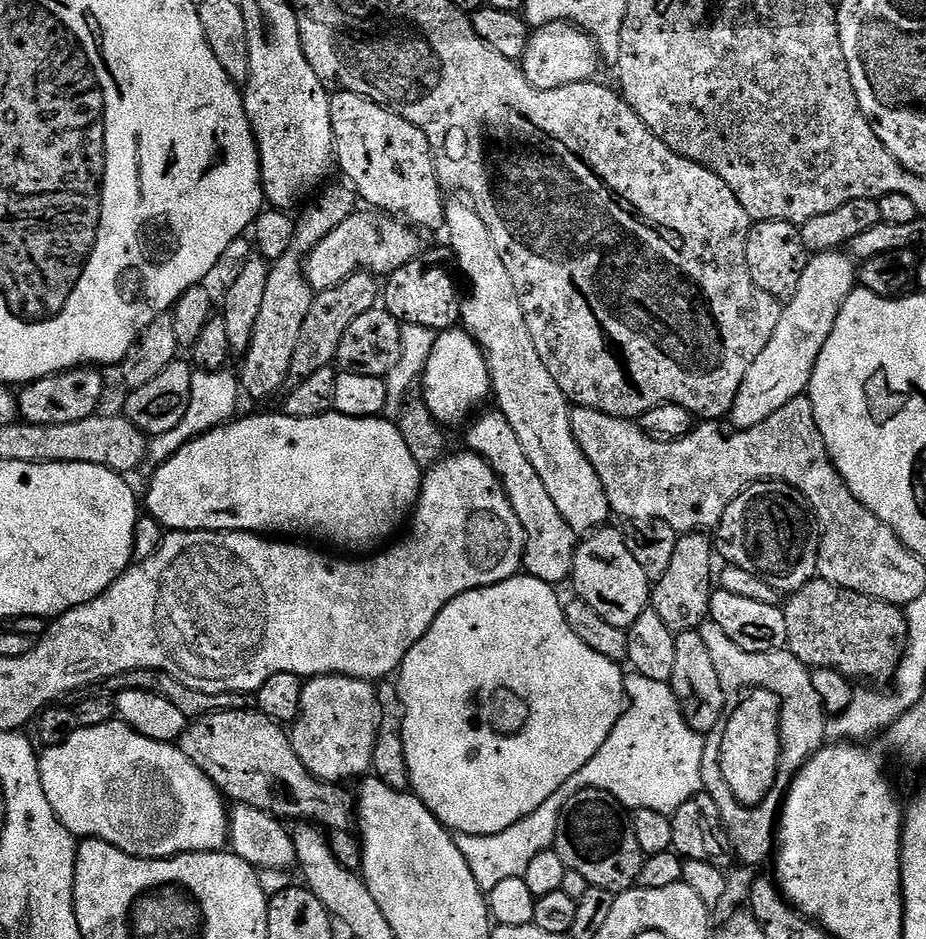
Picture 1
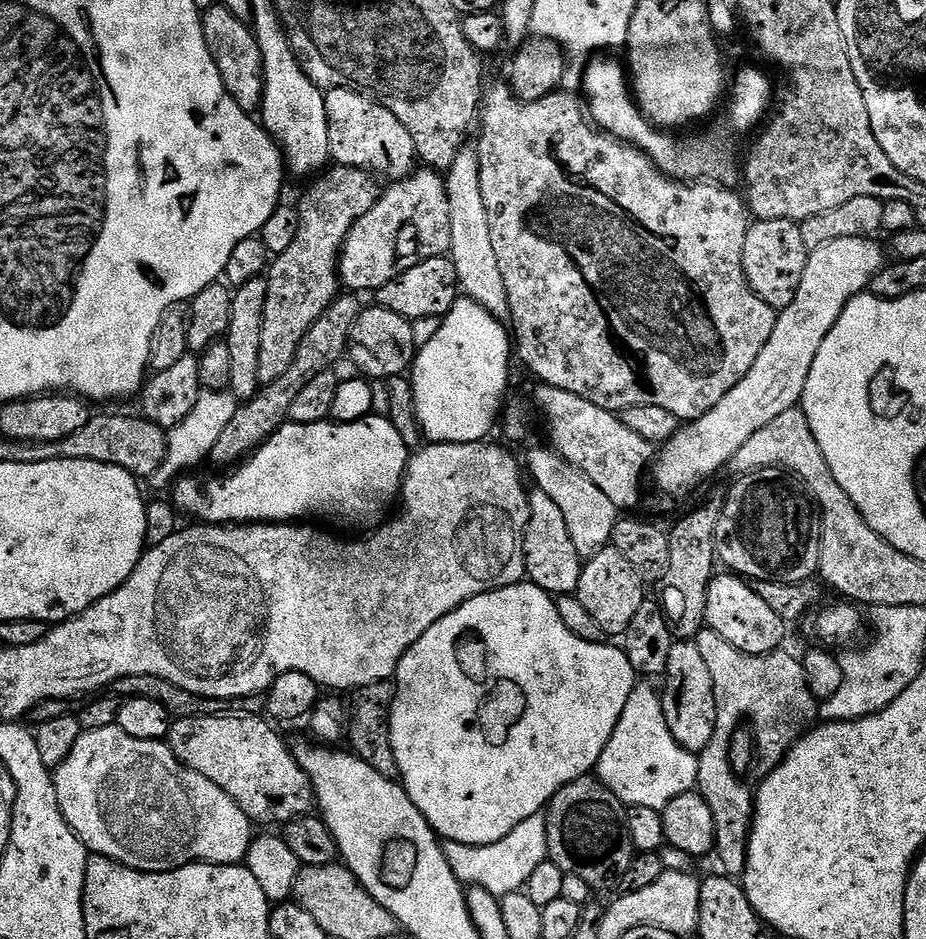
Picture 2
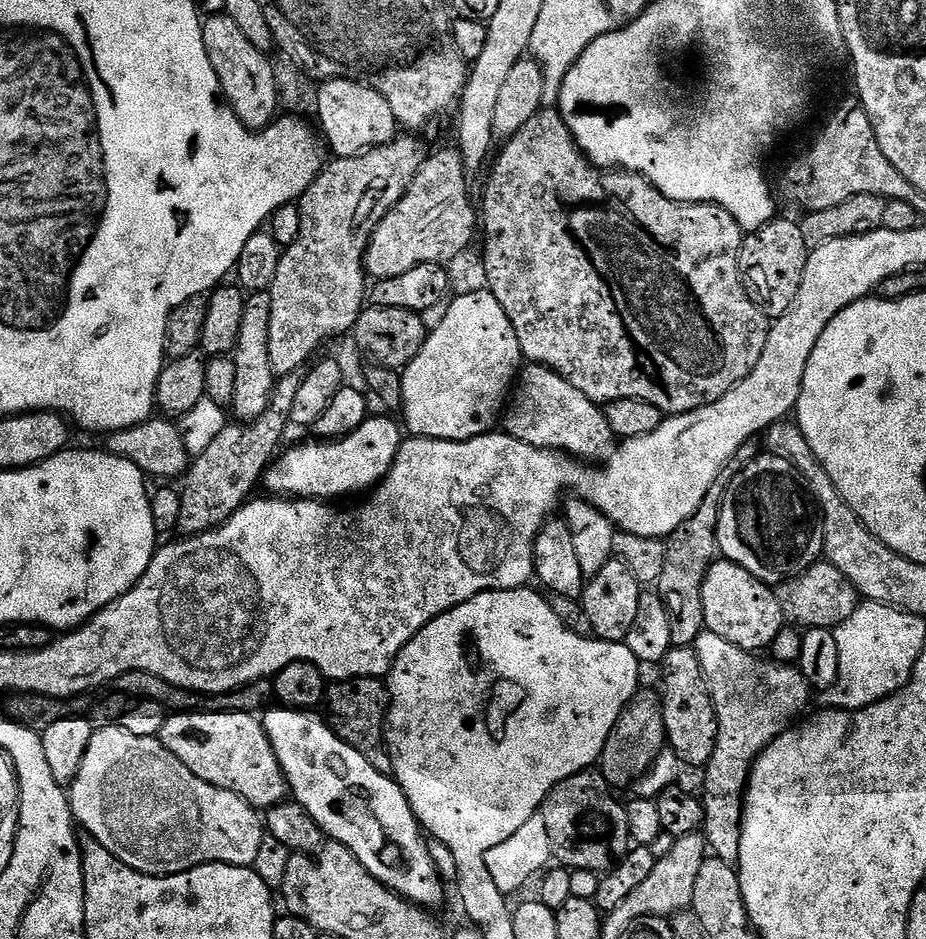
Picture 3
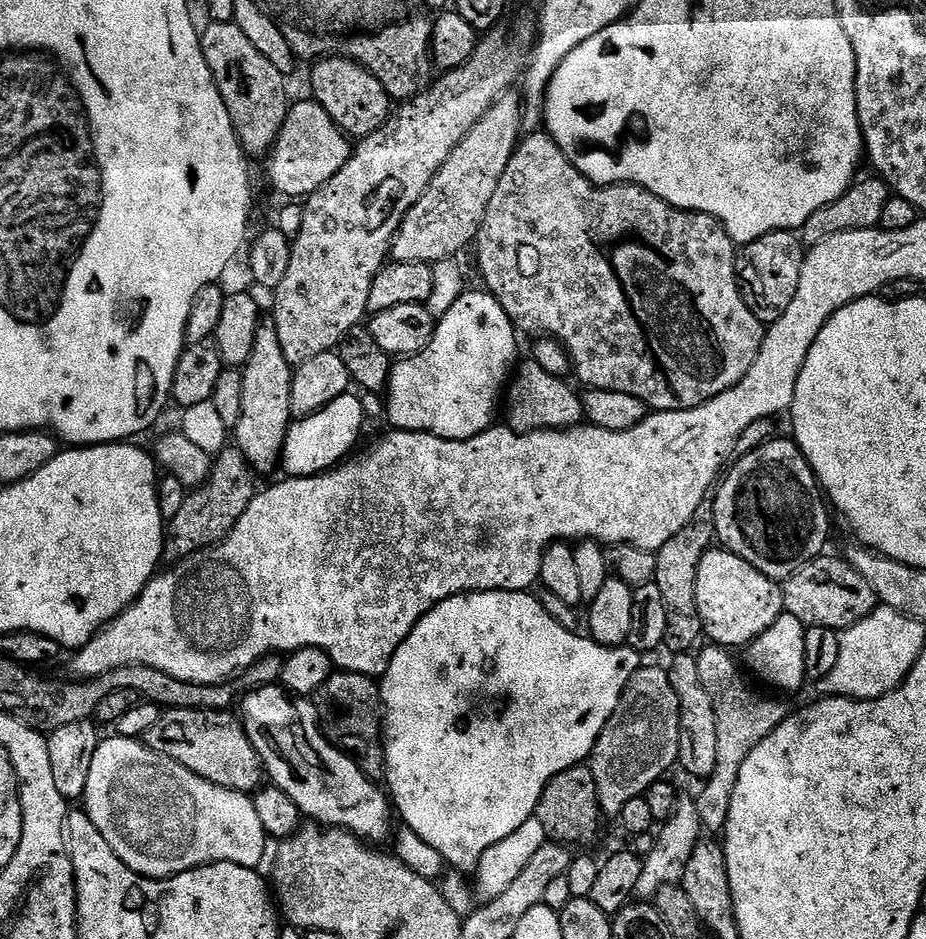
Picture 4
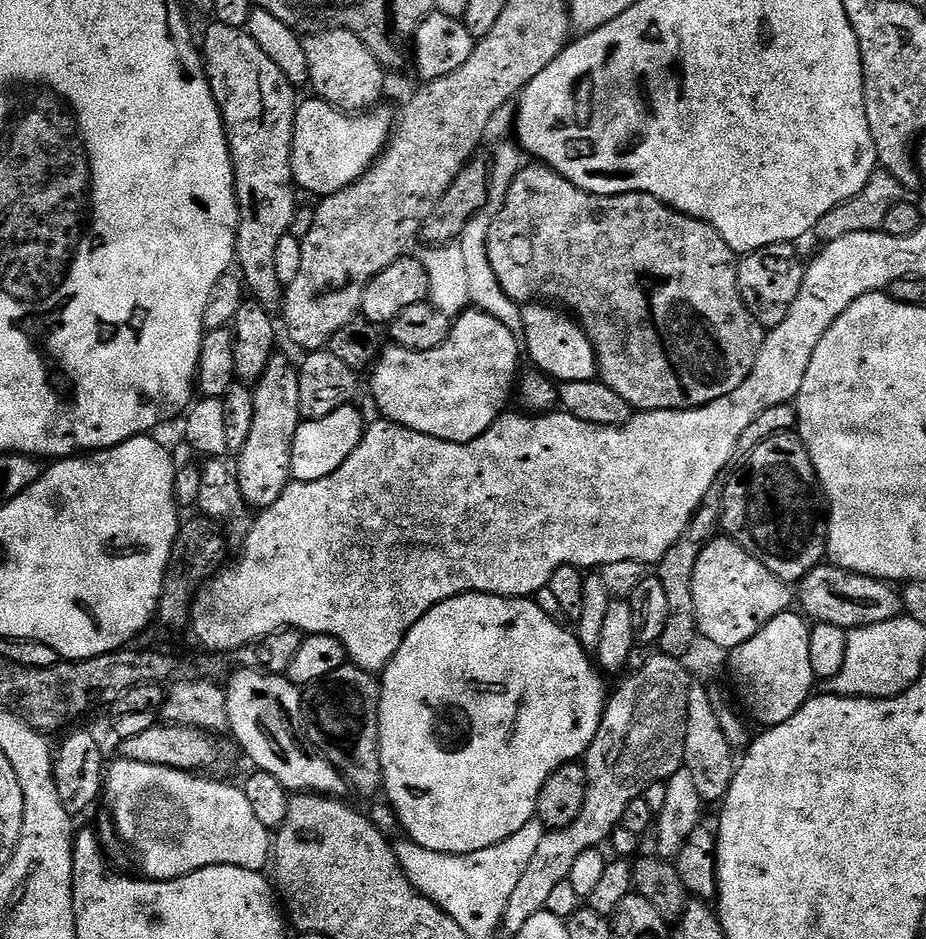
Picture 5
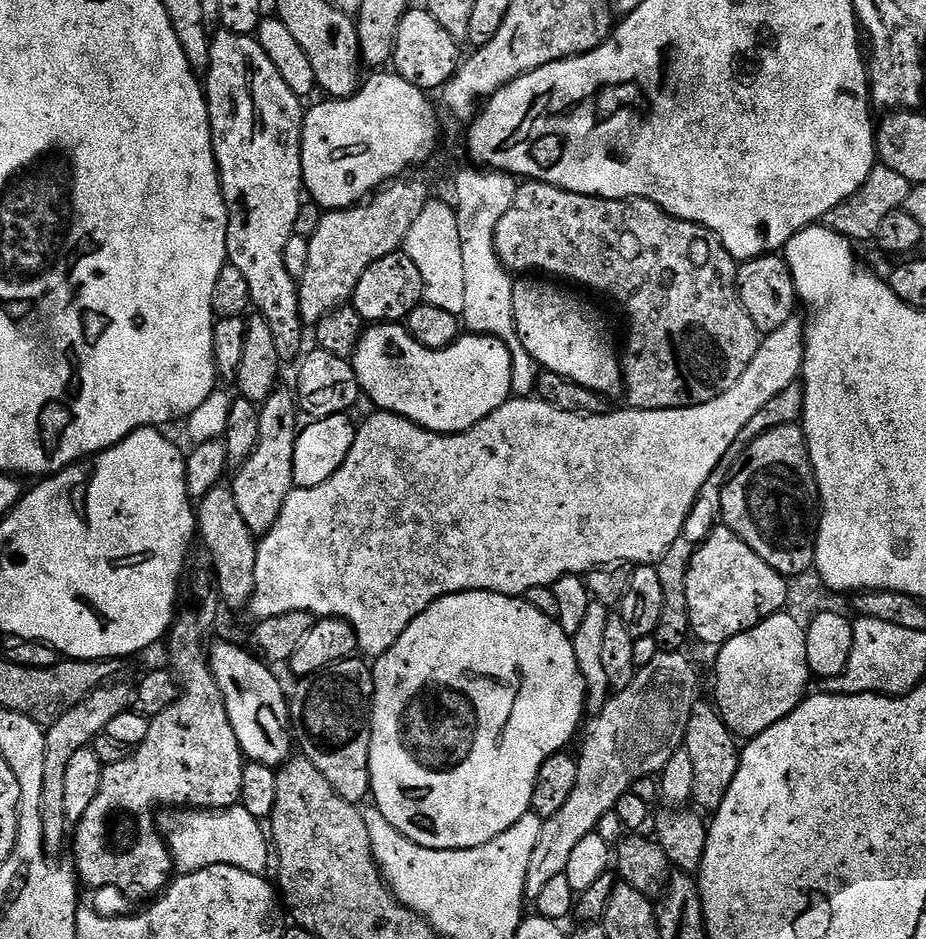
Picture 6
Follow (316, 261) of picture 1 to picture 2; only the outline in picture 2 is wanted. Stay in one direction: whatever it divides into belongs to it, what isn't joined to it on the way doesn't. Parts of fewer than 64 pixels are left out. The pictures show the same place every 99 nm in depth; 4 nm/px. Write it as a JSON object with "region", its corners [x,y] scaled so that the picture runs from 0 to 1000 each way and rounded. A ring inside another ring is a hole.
{"region":[[[458,177],[446,182],[437,192],[420,195],[419,200],[416,199],[411,203],[406,217],[400,224],[395,224],[395,228],[391,228],[387,236],[382,236],[382,241],[371,255],[371,261],[367,263],[365,293],[373,308],[384,313],[404,313],[413,305],[417,305],[421,296],[430,296],[430,292],[443,288],[443,283],[451,283],[451,279],[460,275],[473,275],[487,269],[486,215],[479,193],[481,188],[474,182]]]}

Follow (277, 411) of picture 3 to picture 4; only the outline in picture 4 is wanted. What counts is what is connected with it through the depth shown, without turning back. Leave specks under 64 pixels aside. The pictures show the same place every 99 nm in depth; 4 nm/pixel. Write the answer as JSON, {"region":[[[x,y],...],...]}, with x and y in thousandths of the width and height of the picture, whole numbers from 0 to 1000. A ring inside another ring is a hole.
{"region":[[[247,475],[232,487],[229,505],[219,519],[204,523],[197,535],[197,543],[180,559],[176,595],[181,599],[202,596],[221,586],[240,579],[266,547],[270,535],[276,529],[278,508],[268,496],[259,478]]]}

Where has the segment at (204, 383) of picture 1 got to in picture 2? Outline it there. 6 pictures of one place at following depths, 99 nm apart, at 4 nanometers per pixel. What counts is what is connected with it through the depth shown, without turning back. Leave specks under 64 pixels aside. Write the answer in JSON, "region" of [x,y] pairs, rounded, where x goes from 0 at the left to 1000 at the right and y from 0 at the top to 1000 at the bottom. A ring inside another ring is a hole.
{"region":[[[249,415],[240,417],[217,416],[214,428],[210,428],[210,437],[205,437],[205,441],[201,441],[201,445],[197,445],[197,449],[192,449],[188,455],[180,457],[181,474],[179,475],[179,488],[175,492],[175,496],[171,496],[168,504],[163,507],[162,515],[164,515],[165,525],[173,526],[178,522],[185,521],[190,512],[200,506],[202,498],[212,498],[219,490],[224,491],[228,487],[231,474],[234,473],[238,463],[244,459],[244,454],[252,447],[253,441],[257,433],[255,421]]]}

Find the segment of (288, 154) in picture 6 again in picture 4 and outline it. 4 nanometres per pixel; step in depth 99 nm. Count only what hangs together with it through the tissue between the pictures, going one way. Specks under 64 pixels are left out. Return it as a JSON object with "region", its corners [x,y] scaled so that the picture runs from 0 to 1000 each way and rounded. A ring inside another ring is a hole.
{"region":[[[254,23],[248,26],[224,27],[216,39],[216,48],[220,54],[222,66],[227,70],[227,79],[240,100],[240,109],[244,109],[244,117],[248,117],[251,133],[259,154],[269,167],[288,167],[295,153],[302,145],[311,125],[313,105],[307,95],[309,82],[257,32]]]}

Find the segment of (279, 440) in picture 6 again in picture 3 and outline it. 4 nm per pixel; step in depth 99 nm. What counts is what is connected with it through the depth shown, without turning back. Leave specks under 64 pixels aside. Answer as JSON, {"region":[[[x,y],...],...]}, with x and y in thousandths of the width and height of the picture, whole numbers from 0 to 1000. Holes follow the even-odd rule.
{"region":[[[293,310],[271,312],[263,321],[261,330],[261,351],[257,351],[257,364],[253,376],[256,390],[252,428],[248,439],[256,448],[278,447],[294,423],[300,401],[292,390],[292,322]]]}

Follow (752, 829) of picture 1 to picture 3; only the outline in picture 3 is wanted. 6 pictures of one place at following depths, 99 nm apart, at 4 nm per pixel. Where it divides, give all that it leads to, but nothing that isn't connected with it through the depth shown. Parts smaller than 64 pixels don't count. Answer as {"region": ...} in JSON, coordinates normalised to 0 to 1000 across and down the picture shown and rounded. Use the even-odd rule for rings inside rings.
{"region":[[[761,671],[752,681],[749,689],[756,707],[769,707],[769,711],[758,711],[758,718],[773,757],[774,770],[771,803],[758,822],[760,825],[758,889],[763,906],[768,911],[780,914],[780,918],[794,921],[799,908],[799,876],[803,866],[803,845],[812,816],[837,784],[851,778],[869,761],[868,753],[873,750],[875,734],[860,707],[844,707],[833,701],[817,703],[821,702],[817,698],[784,684],[784,679],[775,679],[775,675],[770,673]]]}

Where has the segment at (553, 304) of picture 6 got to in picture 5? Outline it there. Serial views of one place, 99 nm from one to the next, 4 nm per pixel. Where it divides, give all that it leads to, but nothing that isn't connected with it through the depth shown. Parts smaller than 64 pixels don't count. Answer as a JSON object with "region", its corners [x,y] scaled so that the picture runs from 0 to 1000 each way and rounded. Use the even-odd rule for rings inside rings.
{"region":[[[587,322],[565,325],[564,366],[568,372],[569,382],[571,379],[582,395],[595,400],[600,407],[633,407],[645,404],[644,374],[639,372],[637,360],[617,335],[605,337],[604,331],[606,332],[604,327],[593,326]]]}

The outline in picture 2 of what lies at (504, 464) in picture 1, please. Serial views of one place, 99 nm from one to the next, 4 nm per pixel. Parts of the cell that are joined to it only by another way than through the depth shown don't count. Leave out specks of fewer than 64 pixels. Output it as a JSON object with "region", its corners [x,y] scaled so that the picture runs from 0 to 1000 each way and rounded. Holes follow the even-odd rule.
{"region":[[[582,522],[571,523],[570,559],[566,565],[566,608],[569,617],[597,637],[616,635],[625,628],[630,605],[629,593],[624,586],[620,586],[611,552],[607,552],[607,543],[603,543],[598,530]]]}

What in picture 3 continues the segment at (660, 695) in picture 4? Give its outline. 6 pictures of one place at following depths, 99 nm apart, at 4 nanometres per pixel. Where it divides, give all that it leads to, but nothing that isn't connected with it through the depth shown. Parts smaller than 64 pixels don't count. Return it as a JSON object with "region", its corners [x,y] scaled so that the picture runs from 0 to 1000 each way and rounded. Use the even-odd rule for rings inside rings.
{"region":[[[688,736],[683,747],[675,752],[667,769],[661,774],[659,786],[652,796],[646,814],[662,837],[690,832],[691,827],[708,813],[708,808],[719,797],[721,778],[717,772],[717,751],[714,742],[704,737]]]}

